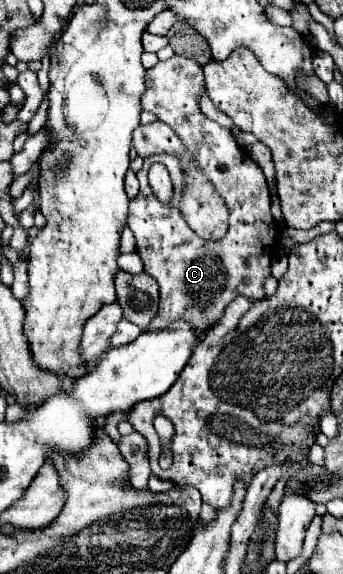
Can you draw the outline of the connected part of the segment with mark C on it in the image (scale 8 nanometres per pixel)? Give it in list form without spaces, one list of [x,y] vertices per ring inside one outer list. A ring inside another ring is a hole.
[[[174,55],[146,71],[142,109],[154,113],[162,123],[174,129],[188,153],[192,153],[200,171],[206,173],[216,193],[224,199],[230,213],[226,235],[218,241],[206,241],[184,221],[178,209],[186,189],[184,169],[180,157],[172,153],[144,159],[142,169],[136,173],[140,179],[140,193],[130,201],[128,213],[128,227],[136,237],[136,251],[144,261],[144,271],[160,285],[160,307],[148,329],[164,329],[176,319],[184,319],[194,327],[198,337],[220,321],[228,303],[238,295],[252,301],[266,297],[264,281],[270,275],[270,253],[278,247],[278,223],[270,213],[270,191],[264,173],[234,141],[230,129],[220,127],[200,111],[200,95],[204,89],[202,65],[194,59]],[[152,163],[162,163],[170,171],[174,183],[174,199],[170,205],[162,205],[150,191],[148,169]]]

